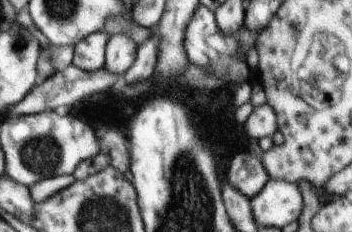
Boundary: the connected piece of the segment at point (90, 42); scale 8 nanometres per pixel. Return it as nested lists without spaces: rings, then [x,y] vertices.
[[[104,30],[84,38],[74,46],[72,65],[87,72],[102,70],[108,42],[109,36]]]

